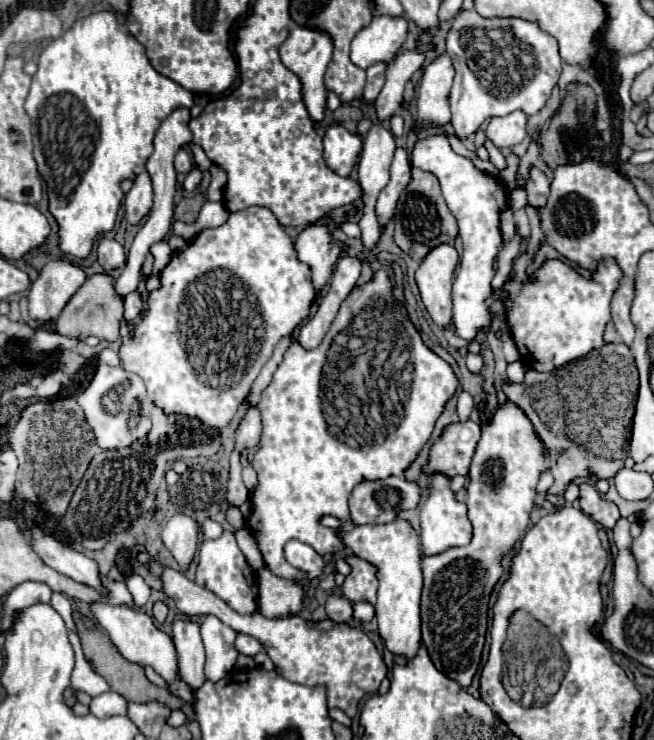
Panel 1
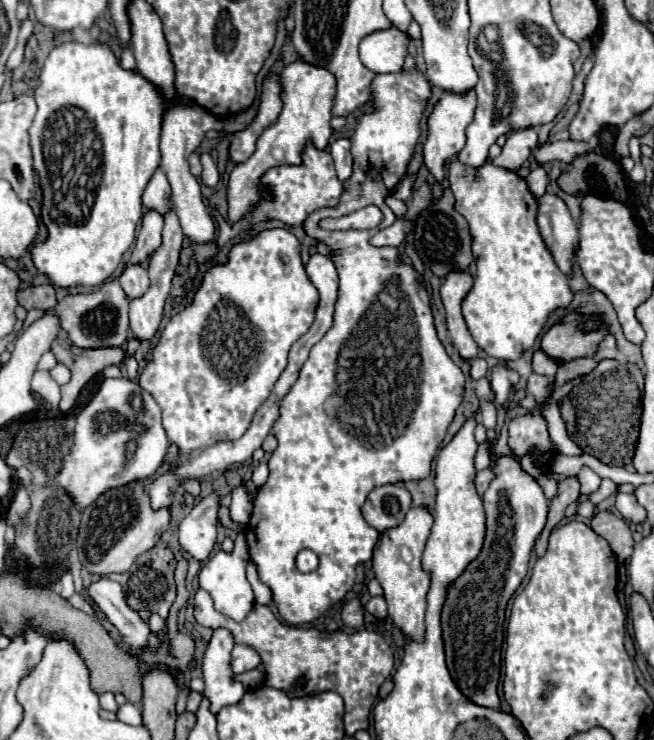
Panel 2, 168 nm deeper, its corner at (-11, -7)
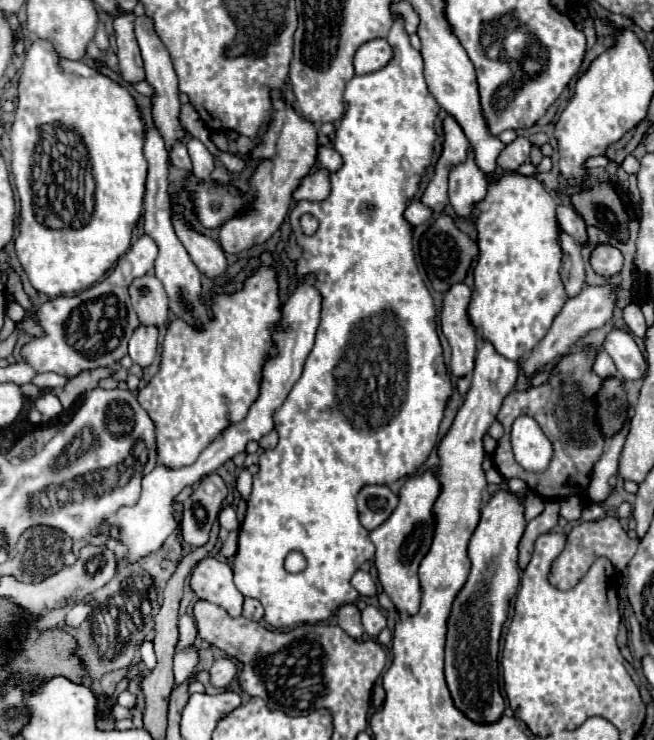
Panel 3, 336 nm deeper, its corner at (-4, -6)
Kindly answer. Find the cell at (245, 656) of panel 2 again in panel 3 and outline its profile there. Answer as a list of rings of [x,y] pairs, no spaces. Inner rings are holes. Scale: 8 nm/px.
[[[219,658],[219,660],[215,660],[209,674],[211,674],[213,686],[227,686],[237,674],[237,664],[231,658]]]

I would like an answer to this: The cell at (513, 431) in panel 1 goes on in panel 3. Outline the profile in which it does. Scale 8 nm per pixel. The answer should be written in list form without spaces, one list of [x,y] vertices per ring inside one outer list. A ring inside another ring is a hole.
[[[499,488],[481,508],[479,526],[469,542],[471,572],[459,590],[449,620],[445,642],[445,680],[455,706],[475,722],[493,722],[503,714],[505,702],[499,692],[499,636],[511,596],[519,588],[519,542],[525,532],[525,500],[519,494]]]

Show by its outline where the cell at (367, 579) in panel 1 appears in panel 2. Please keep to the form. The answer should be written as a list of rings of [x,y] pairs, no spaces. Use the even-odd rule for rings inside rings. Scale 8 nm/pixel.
[[[372,597],[372,599],[366,603],[366,611],[368,611],[370,615],[374,615],[378,621],[384,621],[386,615],[388,615],[384,597]]]

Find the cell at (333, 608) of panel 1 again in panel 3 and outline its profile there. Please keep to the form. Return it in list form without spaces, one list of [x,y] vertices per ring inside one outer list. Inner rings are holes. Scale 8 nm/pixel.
[[[343,604],[337,610],[339,626],[351,636],[351,638],[363,638],[363,624],[361,624],[361,612],[355,604]]]

